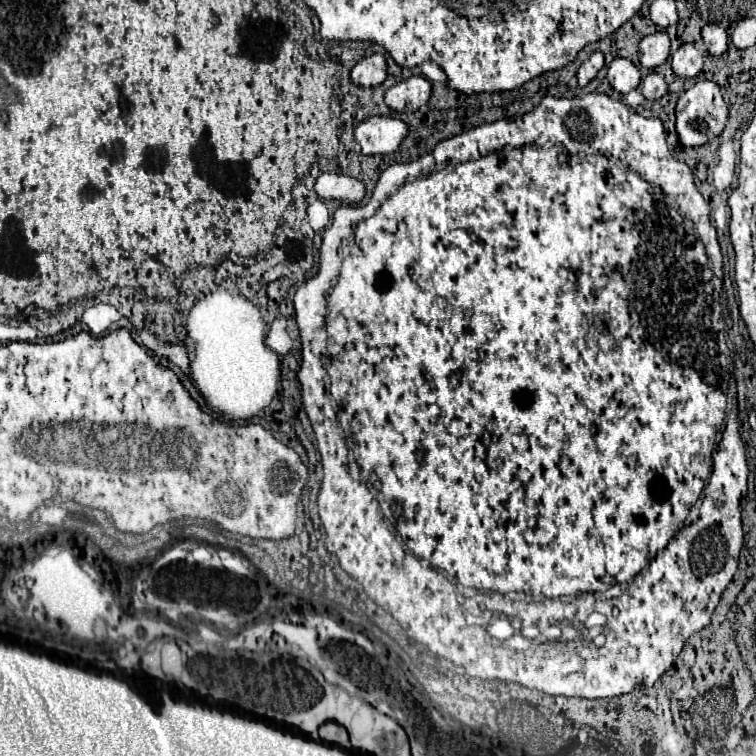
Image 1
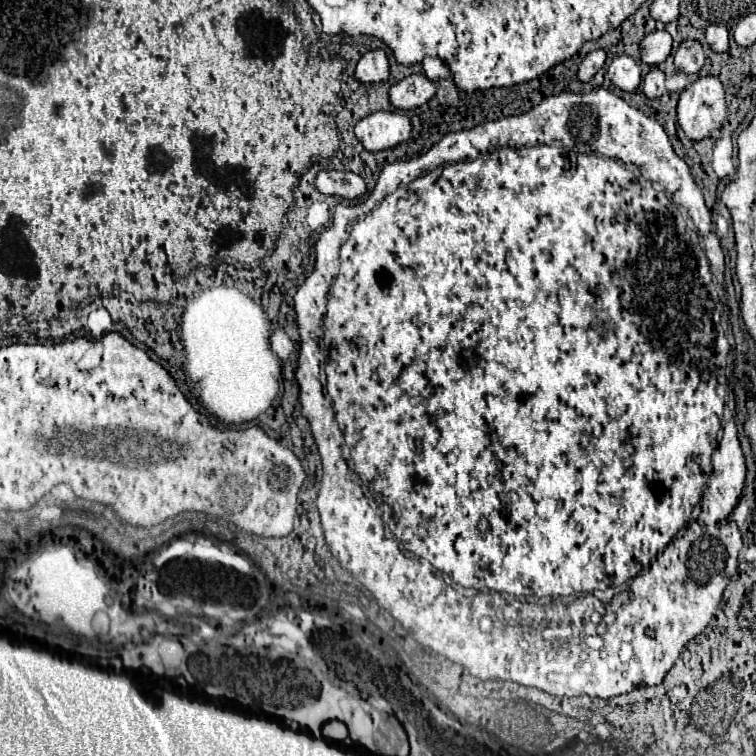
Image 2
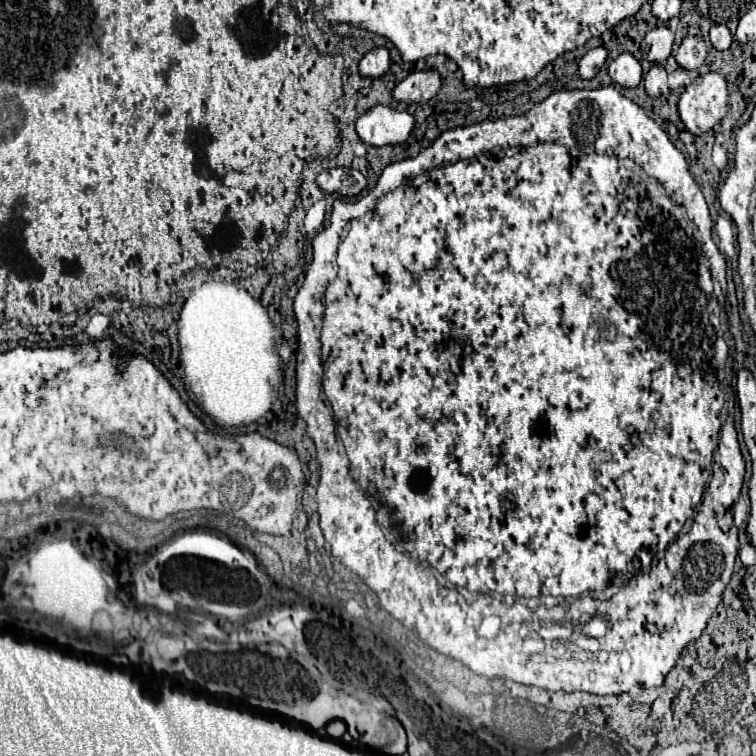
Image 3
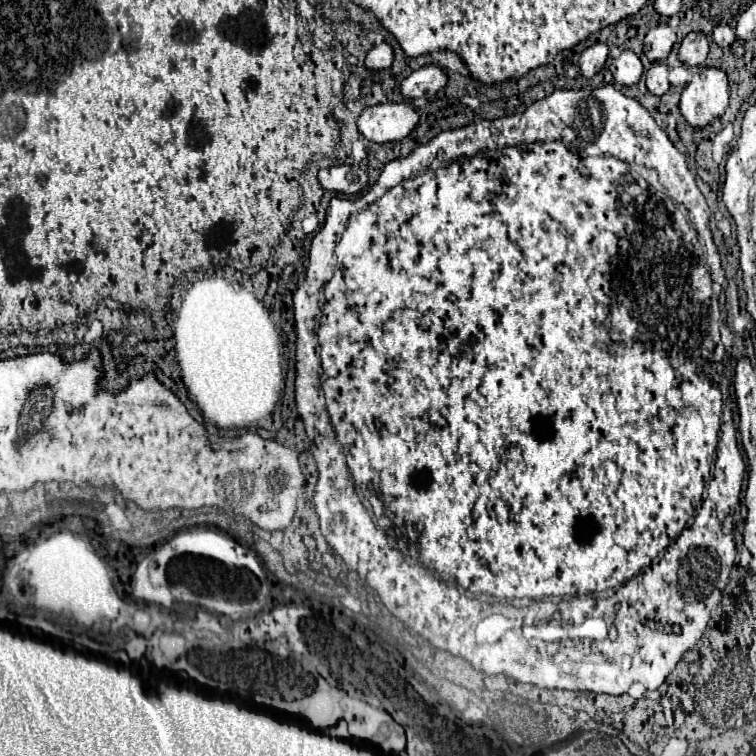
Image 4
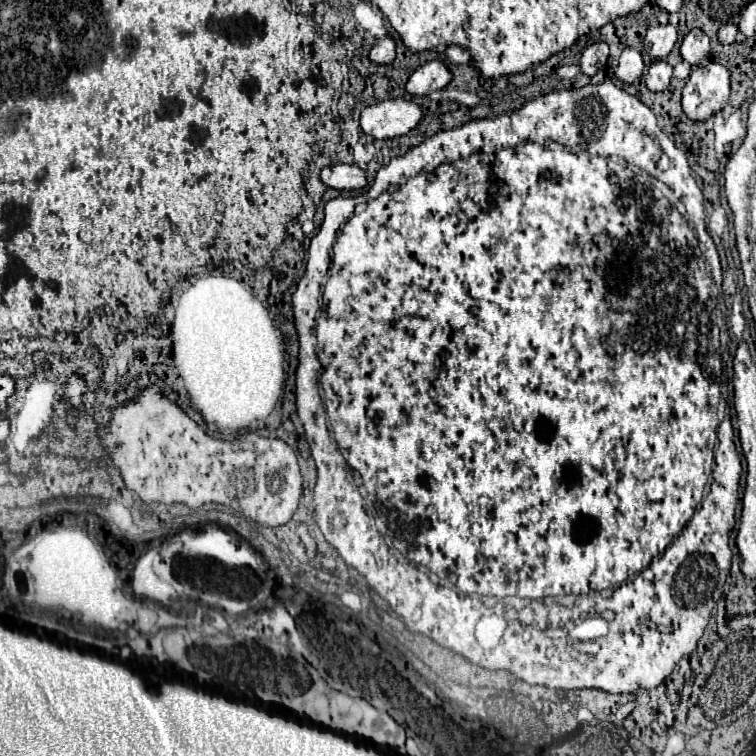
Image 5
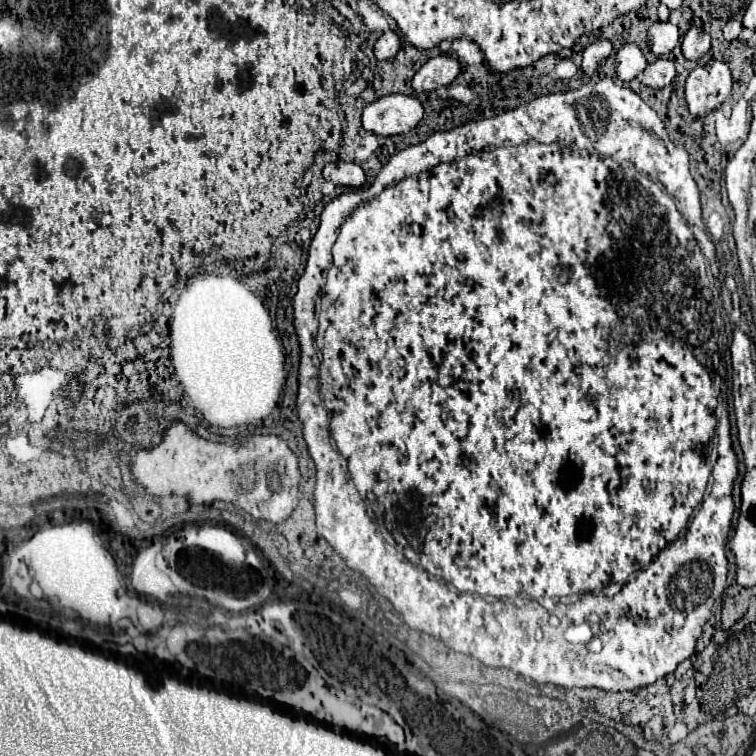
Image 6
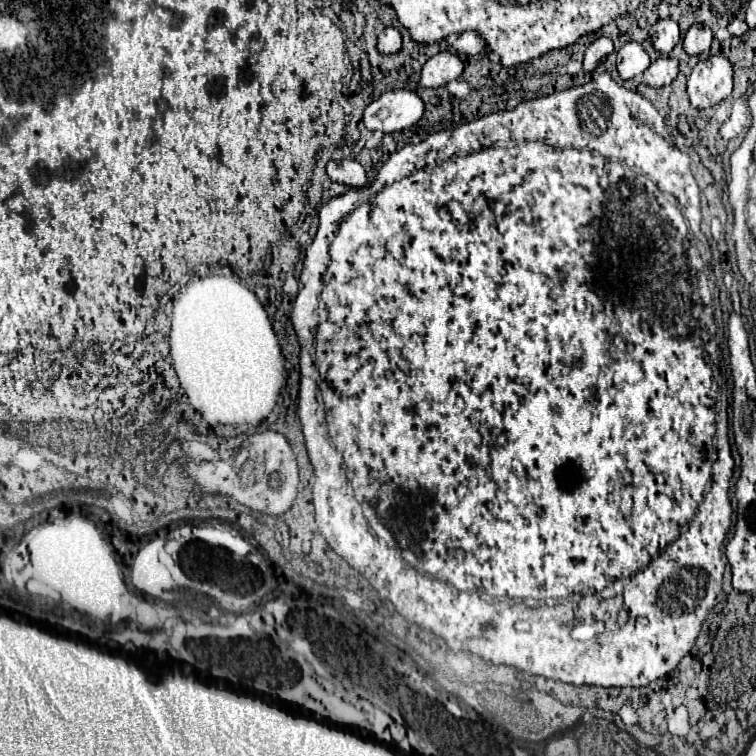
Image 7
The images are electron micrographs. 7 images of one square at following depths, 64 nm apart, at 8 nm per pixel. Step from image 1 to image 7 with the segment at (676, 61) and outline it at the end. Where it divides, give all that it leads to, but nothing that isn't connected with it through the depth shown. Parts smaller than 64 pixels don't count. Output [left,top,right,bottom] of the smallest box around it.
[684,24,712,56]

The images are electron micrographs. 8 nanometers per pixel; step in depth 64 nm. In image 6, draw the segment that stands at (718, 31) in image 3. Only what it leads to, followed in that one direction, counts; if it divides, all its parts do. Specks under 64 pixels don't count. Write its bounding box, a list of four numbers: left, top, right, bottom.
[724,20,742,40]

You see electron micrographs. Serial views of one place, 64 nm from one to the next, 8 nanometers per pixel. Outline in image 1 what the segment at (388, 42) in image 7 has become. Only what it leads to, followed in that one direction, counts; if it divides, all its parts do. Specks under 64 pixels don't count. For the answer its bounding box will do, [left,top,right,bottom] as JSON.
[350,54,386,86]

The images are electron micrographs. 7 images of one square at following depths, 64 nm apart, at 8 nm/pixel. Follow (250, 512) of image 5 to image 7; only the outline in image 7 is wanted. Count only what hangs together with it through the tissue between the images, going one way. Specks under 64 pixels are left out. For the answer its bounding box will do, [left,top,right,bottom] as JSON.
[156,432,298,516]

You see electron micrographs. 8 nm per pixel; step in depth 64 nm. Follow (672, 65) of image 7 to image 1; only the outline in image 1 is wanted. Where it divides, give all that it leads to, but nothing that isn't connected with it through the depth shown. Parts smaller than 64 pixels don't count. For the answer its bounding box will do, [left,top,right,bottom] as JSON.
[642,72,668,100]

